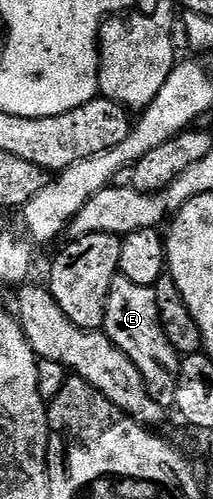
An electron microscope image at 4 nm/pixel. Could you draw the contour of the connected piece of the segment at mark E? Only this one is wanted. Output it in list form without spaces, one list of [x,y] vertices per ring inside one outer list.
[[[117,276],[110,287],[110,295],[106,299],[106,315],[104,316],[103,332],[108,334],[109,339],[123,352],[127,353],[128,358],[140,368],[140,373],[148,382],[148,387],[152,391],[152,396],[161,403],[172,403],[176,400],[176,383],[180,371],[181,354],[177,353],[162,323],[160,322],[160,311],[156,302],[156,290],[150,285],[139,285],[130,283],[130,279]]]

